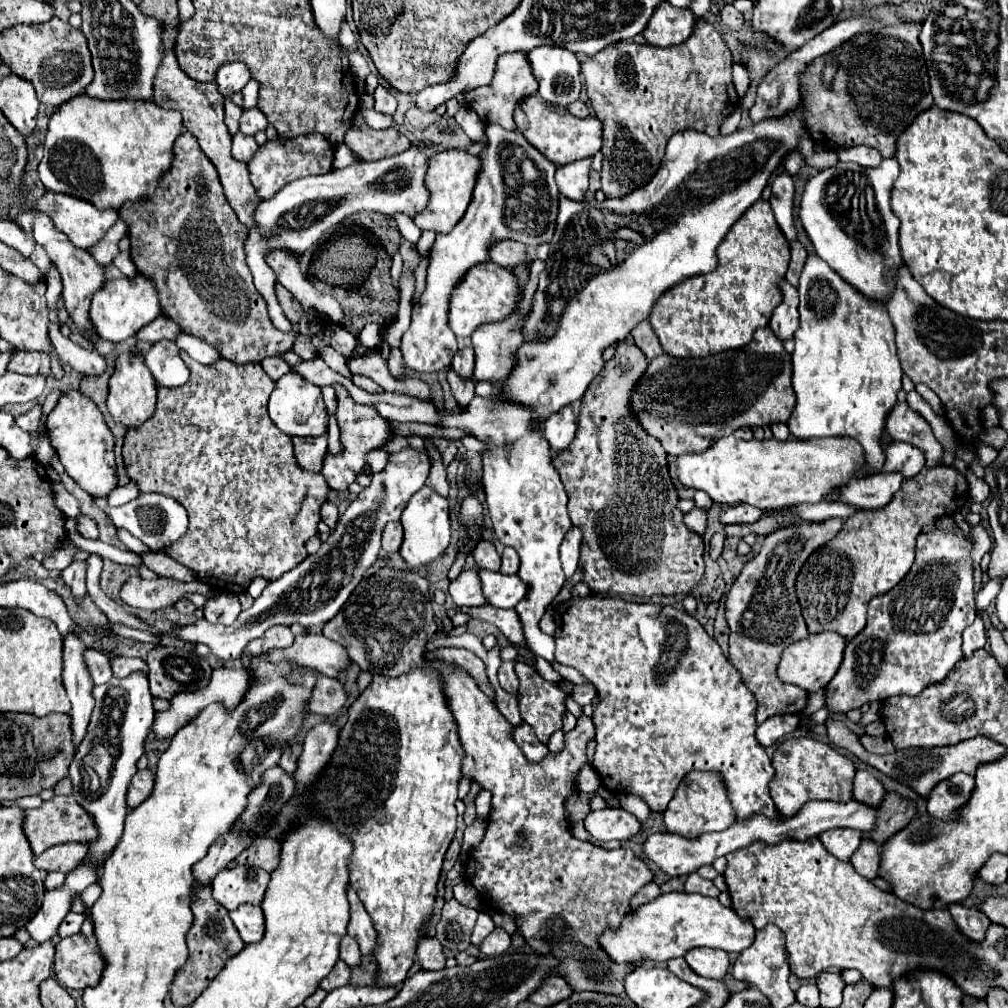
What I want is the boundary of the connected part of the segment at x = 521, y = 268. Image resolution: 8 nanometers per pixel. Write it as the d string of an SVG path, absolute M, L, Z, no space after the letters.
M519 263L511 269L511 273L517 277L519 281L519 299L517 299L517 307L513 309L513 313L503 319L503 321L495 321L495 323L487 323L487 325L481 325L473 331L471 335L471 343L473 343L473 349L475 349L475 369L473 369L473 379L475 381L489 381L491 385L499 385L501 381L505 381L509 377L509 373L515 369L515 353L517 349L523 345L523 325L525 325L525 319L529 317L529 313L521 315L521 309L519 309L519 303L523 301L523 291L525 291L525 285L527 285L527 279L529 279L529 263Z

